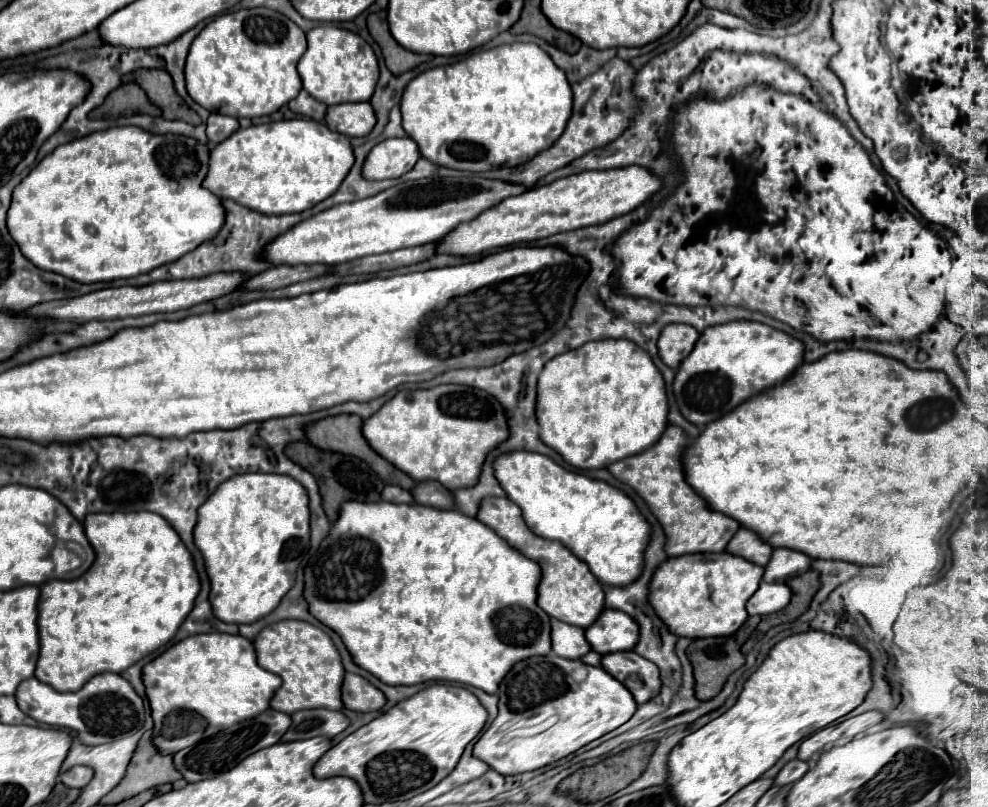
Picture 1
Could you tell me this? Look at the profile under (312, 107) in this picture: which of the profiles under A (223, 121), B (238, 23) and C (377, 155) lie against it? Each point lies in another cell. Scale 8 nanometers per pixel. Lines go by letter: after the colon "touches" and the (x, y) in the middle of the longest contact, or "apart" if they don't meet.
A: apart
B: touches (294, 96)
C: apart

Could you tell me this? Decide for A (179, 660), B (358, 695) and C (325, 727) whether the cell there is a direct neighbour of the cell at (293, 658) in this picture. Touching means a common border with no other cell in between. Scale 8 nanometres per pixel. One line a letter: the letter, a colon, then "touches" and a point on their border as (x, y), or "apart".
A: touches (266, 670)
B: touches (340, 691)
C: touches (316, 708)

